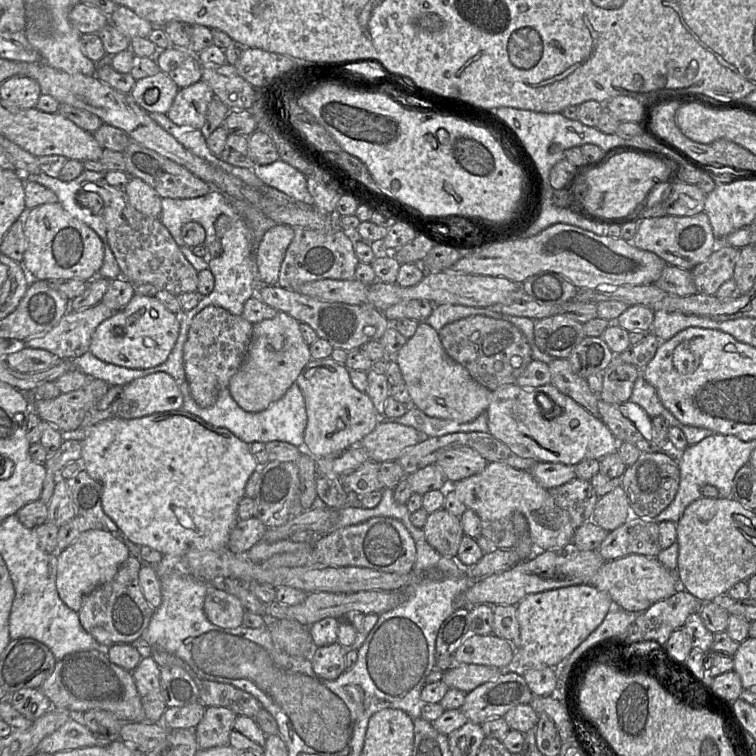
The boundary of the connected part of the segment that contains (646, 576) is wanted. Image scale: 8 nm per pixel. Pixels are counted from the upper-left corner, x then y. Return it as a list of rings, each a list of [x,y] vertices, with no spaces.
[[[639,554],[606,561],[590,580],[590,585],[606,592],[615,605],[631,612],[644,612],[652,604],[669,598],[679,590],[675,571],[665,568],[655,557]]]

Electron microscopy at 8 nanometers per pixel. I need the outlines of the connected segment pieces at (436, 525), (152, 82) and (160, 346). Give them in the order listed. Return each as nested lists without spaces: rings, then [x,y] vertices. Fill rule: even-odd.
[[[445,508],[428,515],[422,528],[426,541],[438,553],[448,558],[456,558],[460,542],[465,535],[460,518]]]
[[[163,71],[136,80],[130,95],[146,112],[167,114],[179,90],[176,83]]]
[[[135,294],[130,302],[93,332],[89,352],[99,360],[130,369],[147,369],[163,364],[174,348],[180,331],[179,316],[170,312],[155,296]]]

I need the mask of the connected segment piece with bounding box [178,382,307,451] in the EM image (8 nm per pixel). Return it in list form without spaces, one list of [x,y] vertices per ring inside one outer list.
[[[183,382],[178,387],[183,395],[183,410],[202,418],[215,427],[228,429],[240,440],[248,444],[284,441],[304,451],[307,411],[303,394],[297,383],[294,383],[282,398],[261,412],[247,412],[243,410],[232,398],[229,388],[220,391],[216,402],[212,406],[203,408],[192,398],[187,382]]]

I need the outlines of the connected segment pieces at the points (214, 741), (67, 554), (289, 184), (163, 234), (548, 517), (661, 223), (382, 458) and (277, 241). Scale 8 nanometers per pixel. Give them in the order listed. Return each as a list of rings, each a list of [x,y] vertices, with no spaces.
[[[206,707],[203,718],[194,729],[199,749],[228,745],[237,716],[225,707]]]
[[[106,529],[82,532],[67,548],[57,552],[56,588],[59,597],[70,609],[79,612],[83,598],[98,586],[111,581],[130,555],[121,535]]]
[[[278,159],[272,164],[256,165],[254,173],[267,186],[273,187],[297,201],[314,206],[307,187],[307,177],[288,163]]]
[[[104,179],[85,183],[82,191],[96,193],[103,199],[100,211],[94,207],[91,209],[94,214],[104,218],[108,243],[121,270],[121,278],[133,285],[152,284],[158,290],[168,291],[175,296],[197,292],[198,272],[184,257],[159,218],[136,210],[125,191],[107,184]]]
[[[490,462],[478,474],[450,484],[459,500],[473,510],[481,521],[481,534],[496,548],[513,548],[518,540],[512,515],[522,513],[529,526],[530,538],[537,551],[558,549],[572,542],[574,527],[567,511],[554,502],[548,489],[541,486],[529,471],[505,463]]]
[[[702,211],[693,216],[651,217],[639,219],[638,228],[632,244],[642,250],[655,253],[667,264],[691,271],[704,262],[718,245],[709,217]]]
[[[381,418],[376,428],[366,435],[360,445],[369,459],[376,463],[398,460],[400,455],[424,436],[415,428]]]
[[[278,224],[264,234],[255,252],[261,284],[268,286],[278,284],[280,267],[294,235],[294,228],[284,224]]]

